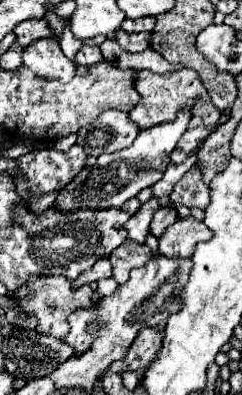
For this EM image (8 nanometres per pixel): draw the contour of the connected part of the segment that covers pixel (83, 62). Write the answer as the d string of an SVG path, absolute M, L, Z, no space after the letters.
M82 46L78 50L76 58L74 58L74 62L80 64L80 66L94 66L100 60L104 60L104 56L102 56L102 52L100 52L98 46Z

